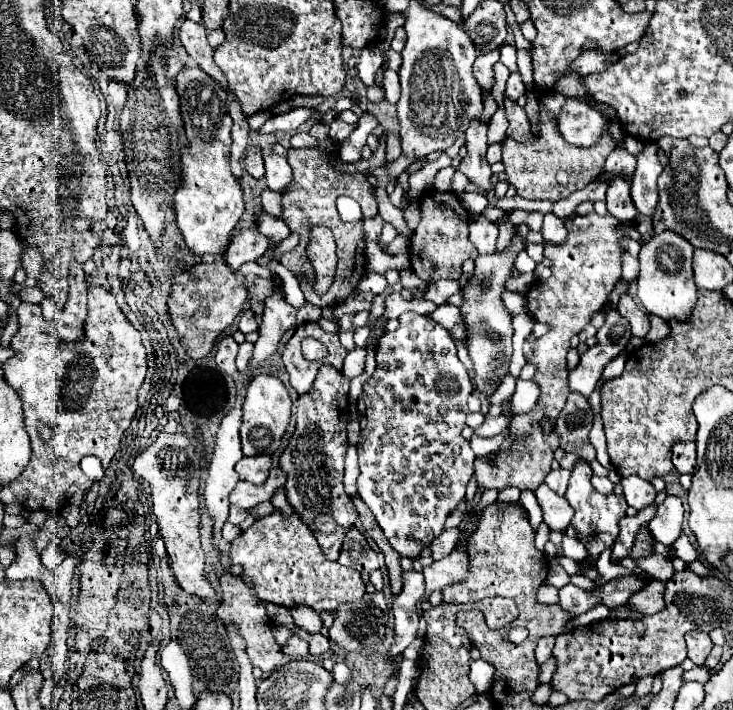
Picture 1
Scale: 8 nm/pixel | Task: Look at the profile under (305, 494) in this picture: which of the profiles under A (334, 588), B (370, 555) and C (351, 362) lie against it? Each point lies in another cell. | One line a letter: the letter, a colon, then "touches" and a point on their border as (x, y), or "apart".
A: touches (313, 536)
B: touches (342, 542)
C: touches (345, 377)

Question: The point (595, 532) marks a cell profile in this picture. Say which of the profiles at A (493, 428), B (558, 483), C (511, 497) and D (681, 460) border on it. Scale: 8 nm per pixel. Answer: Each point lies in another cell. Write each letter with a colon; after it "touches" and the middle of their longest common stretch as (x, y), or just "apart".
A: apart
B: touches (568, 483)
C: apart
D: apart

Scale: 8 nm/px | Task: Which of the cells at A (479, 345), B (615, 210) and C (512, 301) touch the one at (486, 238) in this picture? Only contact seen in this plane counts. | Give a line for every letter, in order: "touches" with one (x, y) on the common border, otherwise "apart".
A: touches (486, 254)
B: apart
C: apart

